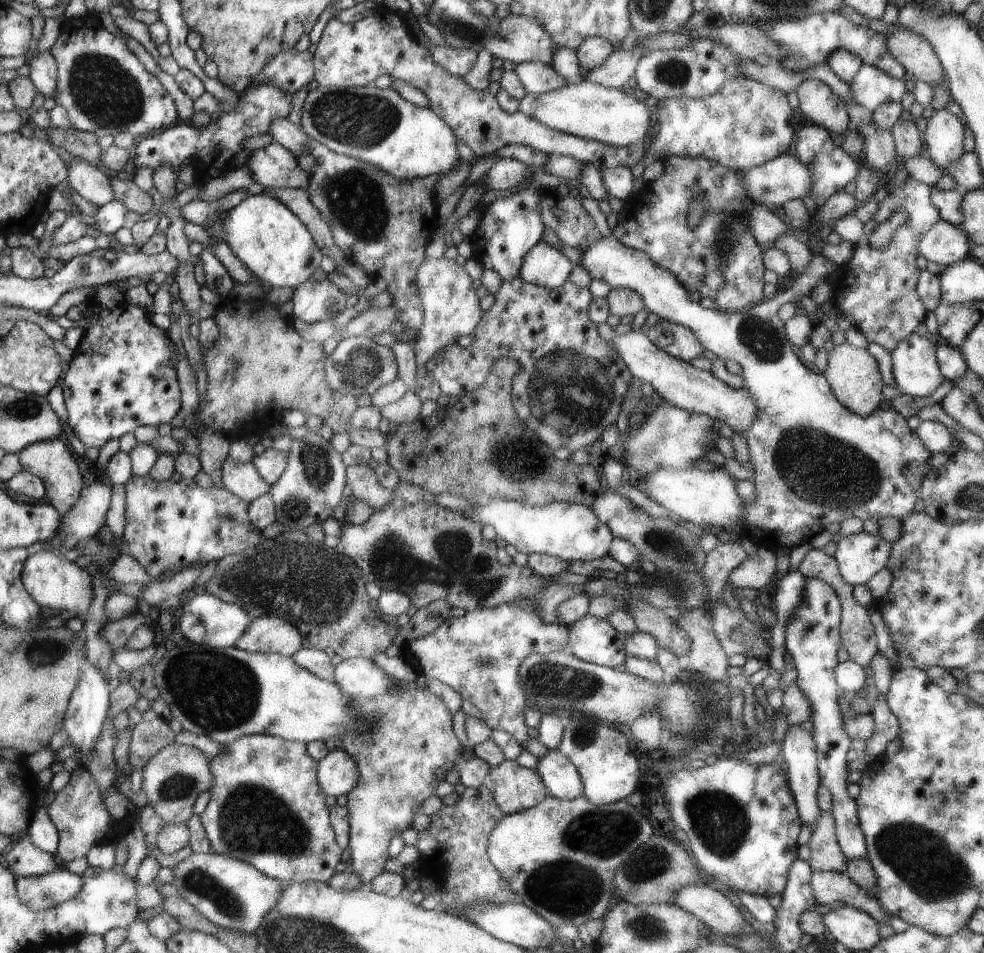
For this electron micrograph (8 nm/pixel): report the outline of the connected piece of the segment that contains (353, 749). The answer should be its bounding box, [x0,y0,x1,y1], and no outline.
[339,682,462,886]

